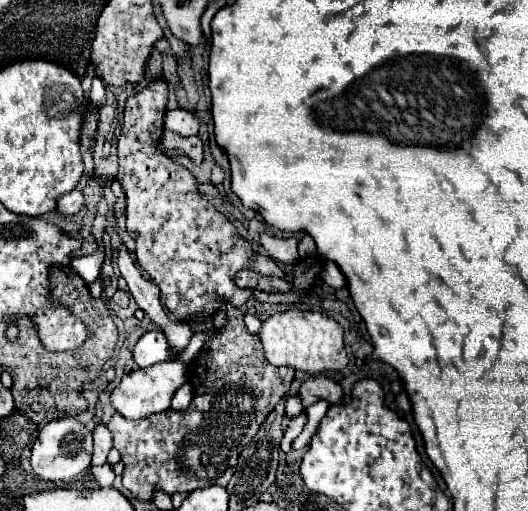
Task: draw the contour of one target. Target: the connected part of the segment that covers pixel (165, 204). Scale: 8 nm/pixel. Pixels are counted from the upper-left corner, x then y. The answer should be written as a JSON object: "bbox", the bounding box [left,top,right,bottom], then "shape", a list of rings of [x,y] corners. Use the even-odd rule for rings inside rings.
{"bbox":[118,78,290,322],"shape":[[[154,78],[142,92],[128,98],[124,108],[124,120],[122,120],[122,134],[118,140],[118,182],[122,184],[128,200],[128,212],[126,212],[126,228],[130,232],[138,232],[136,238],[136,258],[138,264],[148,272],[150,280],[158,284],[160,288],[160,302],[168,308],[168,312],[180,320],[180,322],[192,322],[194,316],[210,316],[226,302],[240,308],[248,298],[256,298],[260,302],[270,304],[282,304],[290,302],[286,300],[288,294],[266,294],[258,290],[242,290],[234,284],[234,274],[240,270],[256,270],[264,276],[278,276],[286,278],[286,272],[276,268],[272,258],[264,258],[262,254],[254,252],[252,246],[236,232],[236,228],[228,222],[224,214],[220,214],[206,196],[198,192],[196,178],[190,170],[186,170],[180,164],[174,164],[170,158],[158,152],[158,142],[162,136],[162,122],[168,102],[168,88],[162,78]]]}

